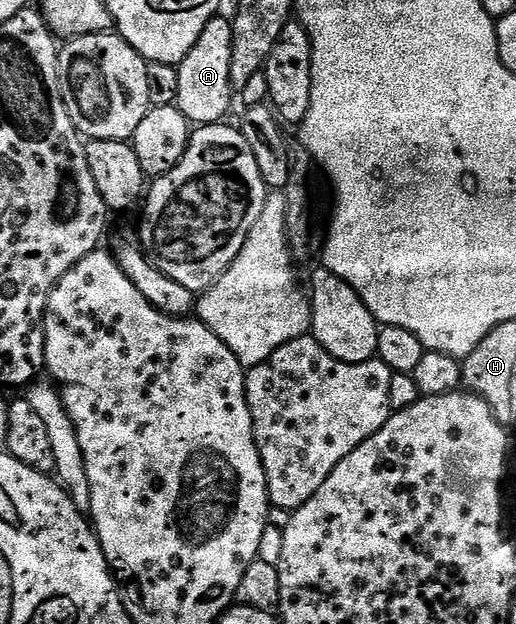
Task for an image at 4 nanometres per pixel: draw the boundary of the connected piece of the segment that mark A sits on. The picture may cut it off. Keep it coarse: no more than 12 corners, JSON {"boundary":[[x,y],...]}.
{"boundary":[[216,17],[177,67],[177,109],[212,126],[229,110],[232,21]]}

